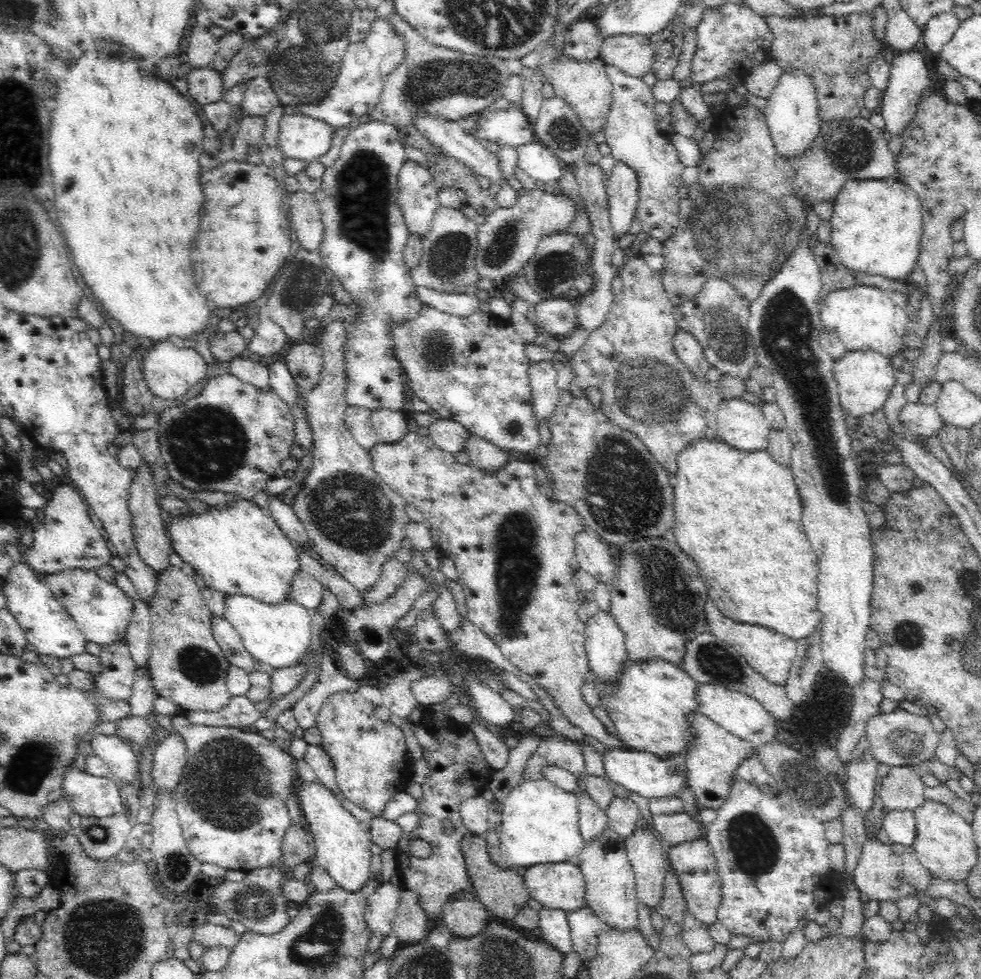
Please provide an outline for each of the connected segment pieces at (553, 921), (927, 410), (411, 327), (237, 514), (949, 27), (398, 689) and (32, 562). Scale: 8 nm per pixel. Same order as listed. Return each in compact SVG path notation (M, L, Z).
M542 908L539 910L539 940L550 945L562 956L573 952L571 930L567 923L567 912Z
M908 401L899 414L903 426L916 436L930 438L945 425L936 405L925 405Z
M421 303L420 308L418 308L418 314L414 314L412 318L388 320L384 325L386 325L386 335L388 335L388 341L390 341L390 347L392 347L391 354L394 356L394 359L398 361L400 374L403 376L405 382L405 392L409 399L418 397L418 399L426 402L427 405L430 405L432 414L435 418L459 422L470 434L472 434L472 436L491 442L498 446L498 448L516 450L516 452L529 451L532 453L532 451L541 444L537 422L534 418L534 413L532 413L532 395L528 374L531 362L524 354L527 344L509 321L500 319L496 315L492 315L486 308L474 311L467 316L458 316L457 314L442 312L429 304Z
M246 501L232 508L213 508L203 515L176 516L169 526L169 535L175 552L191 563L208 588L218 590L227 597L246 596L267 606L282 606L291 599L291 586L301 570L299 547L290 541L274 523L270 515L264 514L254 503Z
M952 11L932 16L921 30L924 48L930 51L930 54L941 55L944 46L960 27L960 22Z
M418 668L405 671L388 680L385 688L381 690L383 705L393 714L400 717L408 717L414 697L410 695L410 680L419 680L424 677L424 672Z
M70 486L56 487L44 509L44 520L33 532L32 549L26 550L26 562L40 576L82 570L94 573L113 559L106 542L90 519L91 511Z

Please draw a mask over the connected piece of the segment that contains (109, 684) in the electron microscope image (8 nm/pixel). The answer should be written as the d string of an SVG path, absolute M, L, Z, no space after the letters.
M125 636L102 645L99 657L104 669L100 676L95 677L99 690L108 696L129 700L134 672L138 666L132 658Z

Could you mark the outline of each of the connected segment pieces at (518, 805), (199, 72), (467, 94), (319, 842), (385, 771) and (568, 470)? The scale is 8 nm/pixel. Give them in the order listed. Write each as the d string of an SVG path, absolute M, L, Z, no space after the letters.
M550 780L522 781L504 799L501 814L500 854L510 867L574 861L582 849L579 797Z
M211 67L192 69L187 76L188 94L198 106L218 102L222 96L222 79Z
M397 14L388 18L406 37L410 56L388 75L378 104L371 110L371 120L384 122L398 130L405 126L415 127L421 114L444 122L458 122L485 112L490 104L503 97L509 76L506 61L496 56L460 54L436 48Z
M301 783L298 787L299 807L304 812L305 820L310 826L313 841L315 842L316 855L313 866L322 867L330 878L334 879L336 887L340 887L346 893L356 894L365 888L368 880L372 878L370 873L370 836L364 824L359 823L356 818L342 807L340 800L327 788L318 783Z
M358 691L337 692L322 703L316 724L322 736L320 747L330 757L339 792L360 810L380 816L396 793L406 792L412 760L401 727L376 718L374 708Z
M569 390L561 391L559 403L548 425L551 441L547 445L544 467L554 480L554 497L576 509L590 532L608 544L630 547L644 538L662 538L674 526L672 478L647 449L637 432L622 428L603 413L601 405L592 404L586 396L576 398Z

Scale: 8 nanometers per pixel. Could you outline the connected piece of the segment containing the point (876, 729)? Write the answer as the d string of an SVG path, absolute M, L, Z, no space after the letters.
M900 708L894 709L891 713L872 716L865 730L870 751L874 753L873 757L892 767L917 767L923 762L931 761L938 747L939 735L934 731L928 715L921 716Z

